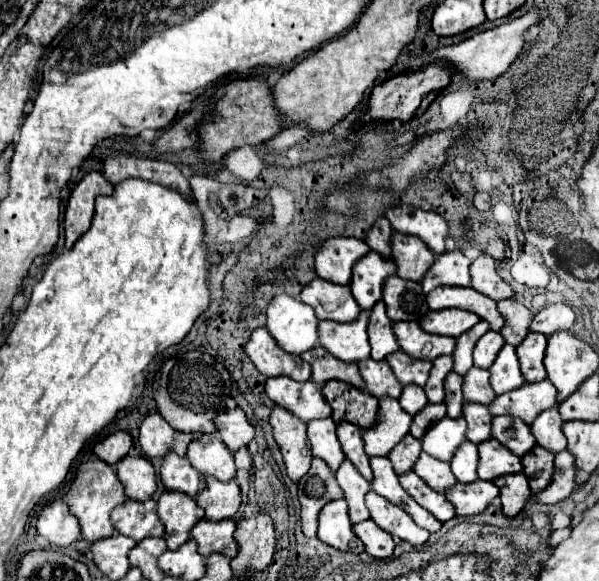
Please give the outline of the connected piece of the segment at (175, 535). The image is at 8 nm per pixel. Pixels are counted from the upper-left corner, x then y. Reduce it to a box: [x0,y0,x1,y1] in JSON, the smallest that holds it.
[157,492,205,550]

